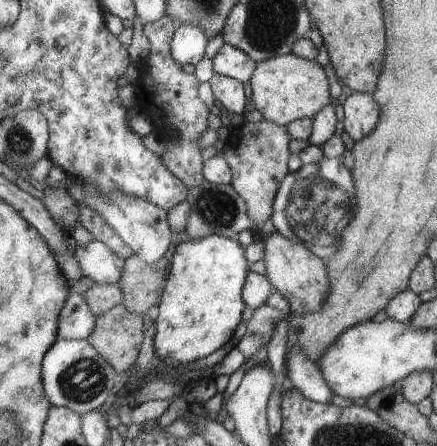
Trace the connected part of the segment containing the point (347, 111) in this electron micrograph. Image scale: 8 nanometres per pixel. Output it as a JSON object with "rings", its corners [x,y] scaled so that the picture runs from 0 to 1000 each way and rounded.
{"rings":[[[808,204],[792,217],[785,238],[785,289],[812,318],[833,309],[865,269],[865,238],[847,211]]]}

